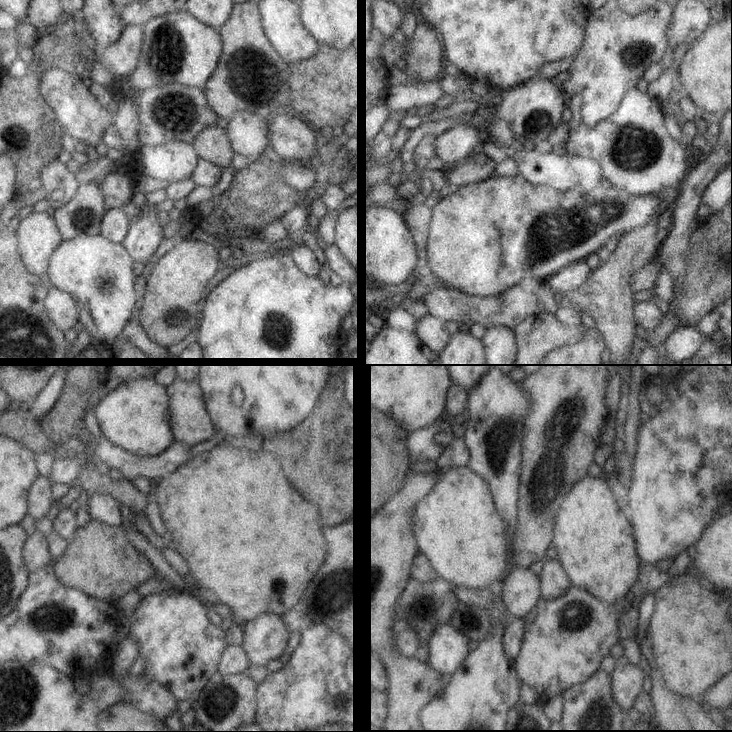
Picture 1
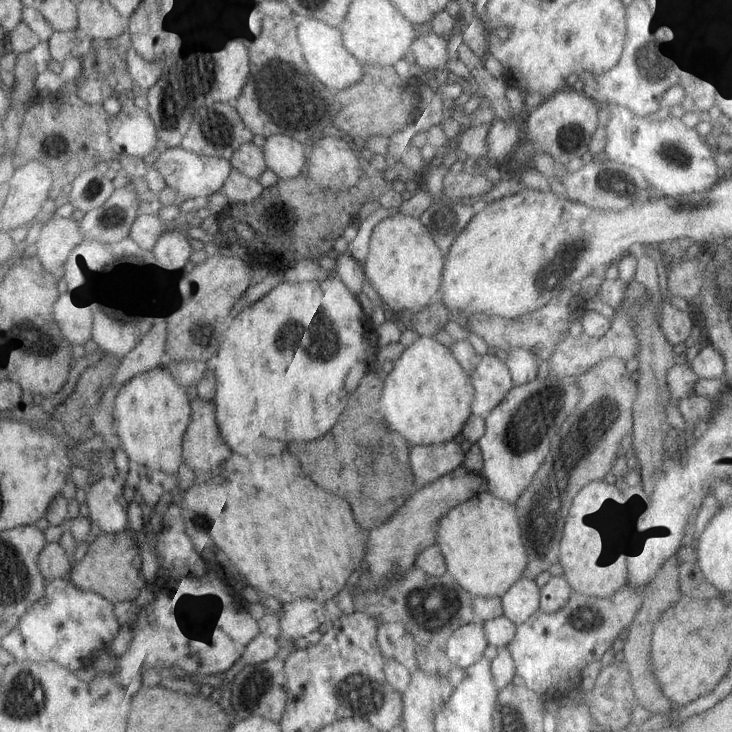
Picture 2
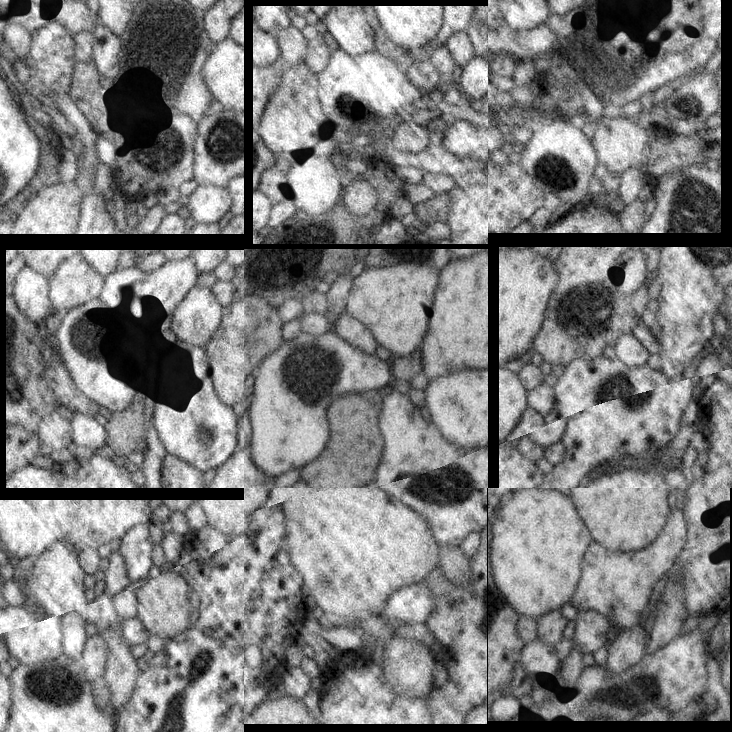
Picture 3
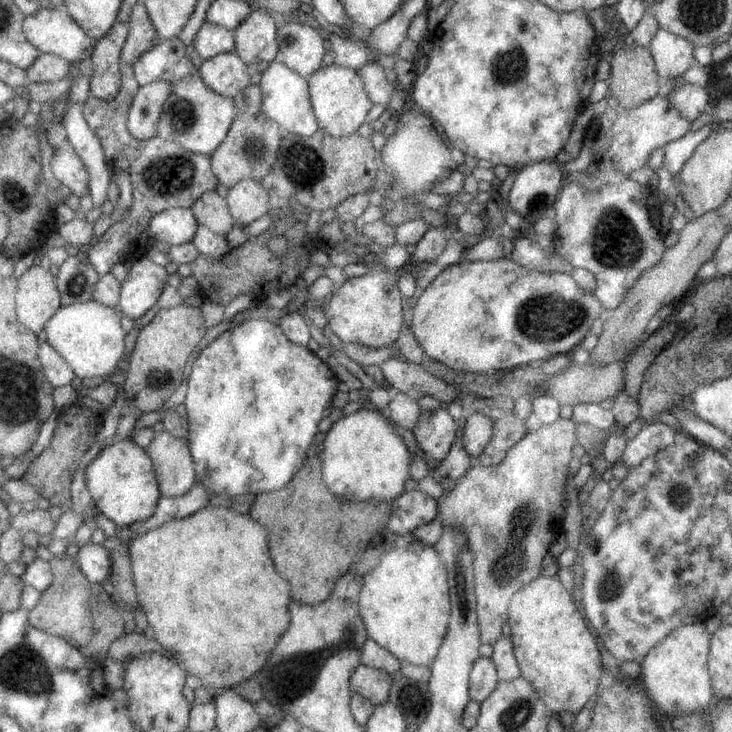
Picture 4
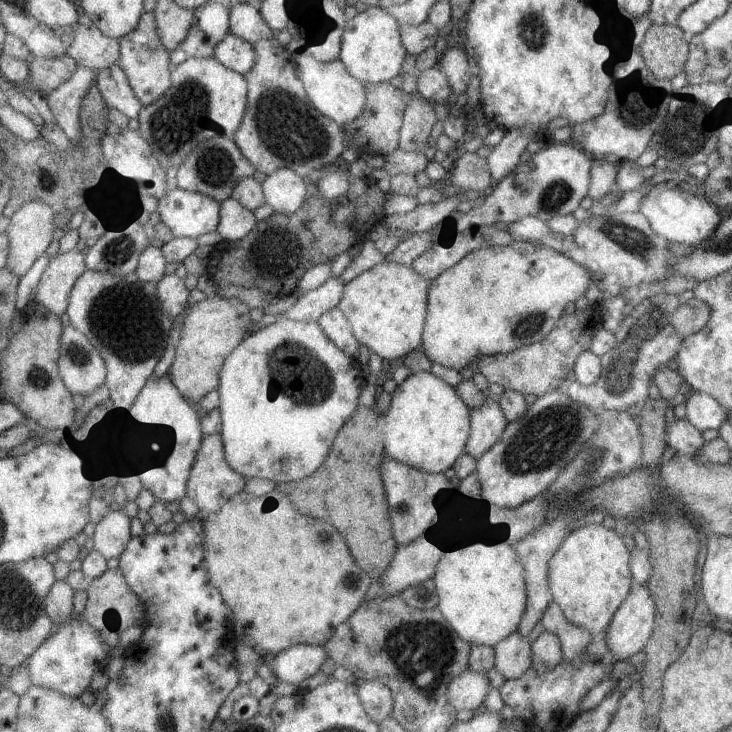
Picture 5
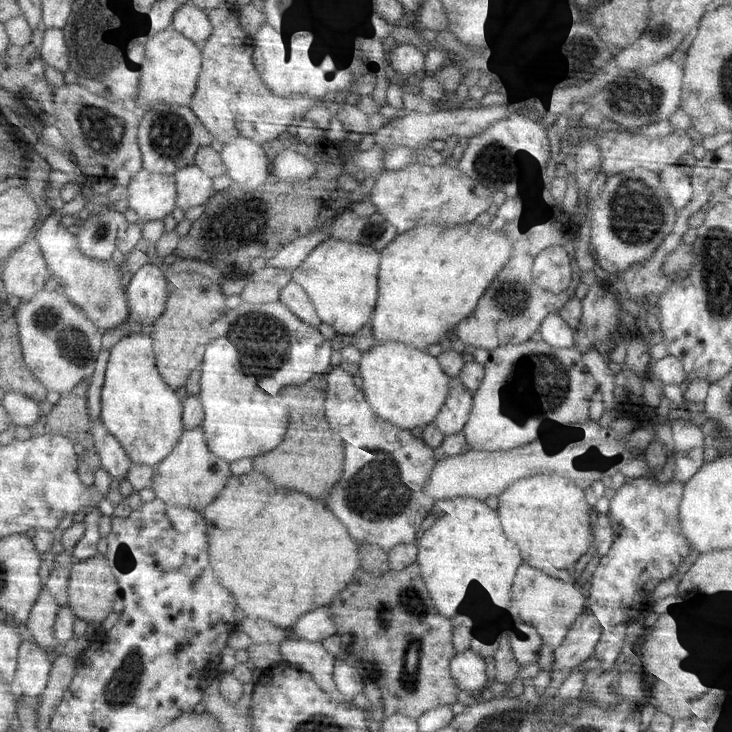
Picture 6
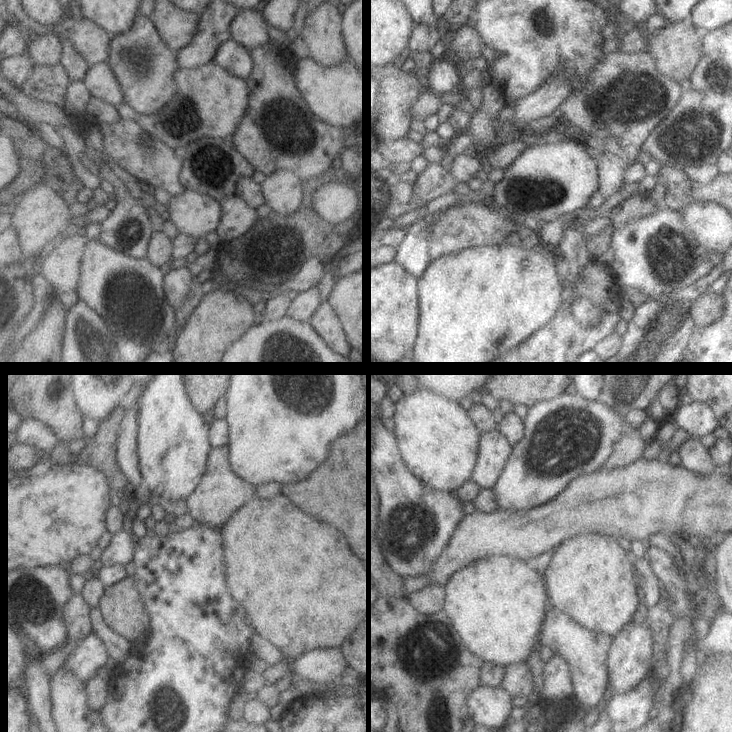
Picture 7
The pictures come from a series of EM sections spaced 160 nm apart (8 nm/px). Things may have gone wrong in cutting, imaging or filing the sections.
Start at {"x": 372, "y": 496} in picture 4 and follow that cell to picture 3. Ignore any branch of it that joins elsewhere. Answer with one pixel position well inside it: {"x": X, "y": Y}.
{"x": 470, "y": 409}

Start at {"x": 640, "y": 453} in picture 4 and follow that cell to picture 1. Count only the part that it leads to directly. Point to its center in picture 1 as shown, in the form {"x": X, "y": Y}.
{"x": 681, "y": 346}

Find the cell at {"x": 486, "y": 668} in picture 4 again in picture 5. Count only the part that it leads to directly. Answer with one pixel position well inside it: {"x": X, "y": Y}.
{"x": 513, "y": 656}

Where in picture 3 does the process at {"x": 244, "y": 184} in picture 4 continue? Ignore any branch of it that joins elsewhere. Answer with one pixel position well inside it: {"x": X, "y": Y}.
{"x": 314, "y": 186}

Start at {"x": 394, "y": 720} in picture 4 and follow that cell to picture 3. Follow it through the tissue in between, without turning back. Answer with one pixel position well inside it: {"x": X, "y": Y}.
{"x": 539, "y": 661}

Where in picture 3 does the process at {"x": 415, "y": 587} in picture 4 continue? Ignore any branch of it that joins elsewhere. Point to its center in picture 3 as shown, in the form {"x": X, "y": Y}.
{"x": 537, "y": 543}

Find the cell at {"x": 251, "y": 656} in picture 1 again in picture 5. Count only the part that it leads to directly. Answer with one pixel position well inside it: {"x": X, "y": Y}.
{"x": 299, "y": 662}

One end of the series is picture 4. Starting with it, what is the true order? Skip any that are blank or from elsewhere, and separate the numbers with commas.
4, 1, 2, 5, 7, 6, 3

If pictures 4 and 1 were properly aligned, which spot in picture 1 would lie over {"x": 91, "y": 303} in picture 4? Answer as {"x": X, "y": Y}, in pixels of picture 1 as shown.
{"x": 94, "y": 241}

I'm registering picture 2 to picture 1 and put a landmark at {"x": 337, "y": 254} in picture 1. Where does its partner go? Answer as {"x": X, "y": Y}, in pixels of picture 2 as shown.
{"x": 373, "y": 260}

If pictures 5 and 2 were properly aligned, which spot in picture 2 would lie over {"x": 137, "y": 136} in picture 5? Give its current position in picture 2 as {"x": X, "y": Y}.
{"x": 147, "y": 105}

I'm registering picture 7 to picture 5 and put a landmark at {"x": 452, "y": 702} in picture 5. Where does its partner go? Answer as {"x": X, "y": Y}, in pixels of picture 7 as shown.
{"x": 458, "y": 713}

